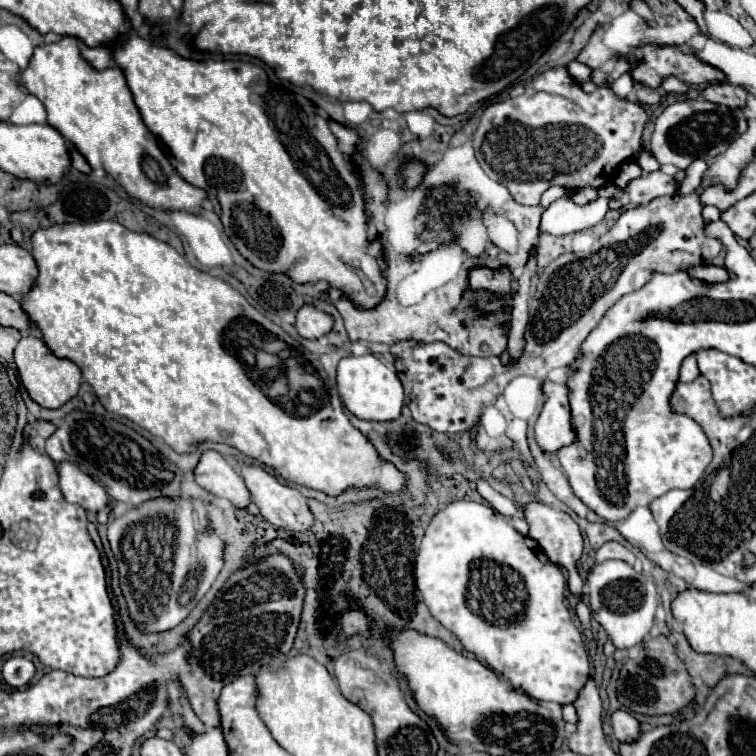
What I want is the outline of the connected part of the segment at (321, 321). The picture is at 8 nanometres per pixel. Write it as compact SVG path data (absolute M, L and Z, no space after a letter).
M303 306L297 312L297 322L295 322L297 334L307 340L317 340L319 336L325 336L333 328L333 318L315 306Z

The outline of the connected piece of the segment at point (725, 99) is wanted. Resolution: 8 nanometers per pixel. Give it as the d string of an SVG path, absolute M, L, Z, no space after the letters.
M723 82L723 84L709 84L701 92L701 96L713 104L723 104L729 108L745 108L747 92L741 86L733 86L729 82Z

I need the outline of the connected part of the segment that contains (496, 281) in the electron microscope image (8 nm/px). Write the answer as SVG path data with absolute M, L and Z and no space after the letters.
M473 266L469 268L469 288L483 290L489 294L509 296L513 290L513 274L507 266L489 268L489 266Z

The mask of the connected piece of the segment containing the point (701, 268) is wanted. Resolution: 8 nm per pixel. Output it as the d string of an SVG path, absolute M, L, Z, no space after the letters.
M699 264L695 268L687 268L685 270L691 278L697 278L705 284L719 284L719 282L727 282L729 280L729 272L721 266L713 266L713 264Z

